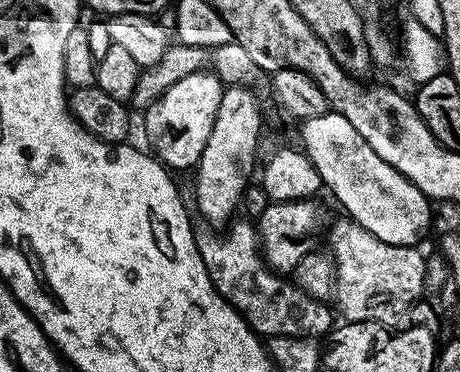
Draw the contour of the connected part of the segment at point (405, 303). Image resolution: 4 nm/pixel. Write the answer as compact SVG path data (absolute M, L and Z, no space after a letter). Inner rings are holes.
M342 218L330 225L329 231L326 233L325 240L326 243L331 243L331 248L329 247L329 255L332 260L335 261L335 287L333 289L333 301L335 300L334 307L337 309L339 307L339 312L343 315L342 319L344 321L350 322L352 320L378 320L380 322L388 322L394 316L399 316L408 311L422 297L423 295L423 283L425 282L425 270L427 269L427 262L424 253L419 253L420 249L418 247L407 247L405 245L390 245L388 242L379 241L376 237L365 230L358 224L357 221L350 218Z

